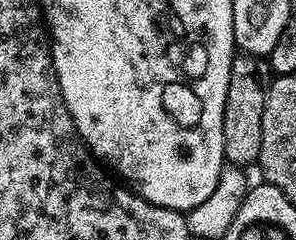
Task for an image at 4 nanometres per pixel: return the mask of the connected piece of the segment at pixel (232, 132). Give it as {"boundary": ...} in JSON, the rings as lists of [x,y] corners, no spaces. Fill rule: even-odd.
{"boundary":[[[249,53],[233,56],[222,119],[224,159],[229,166],[248,167],[251,161],[252,164],[259,162],[262,151],[262,111],[266,111],[266,95],[273,80],[272,67],[265,58]]]}

